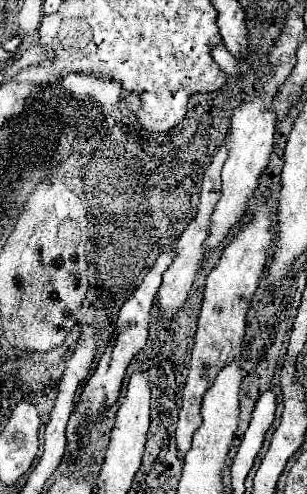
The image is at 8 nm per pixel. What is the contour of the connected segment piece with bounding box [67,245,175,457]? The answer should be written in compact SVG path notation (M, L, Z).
M165 247L161 251L161 255L157 257L153 269L145 275L143 283L133 291L133 295L123 303L121 311L119 311L119 317L117 317L117 325L115 325L115 335L111 339L111 345L105 349L105 353L101 355L99 363L97 363L97 369L95 373L87 379L85 387L83 387L83 393L81 393L81 401L79 405L75 407L75 413L71 413L69 417L69 423L67 423L67 447L71 451L73 457L77 457L77 449L79 449L79 437L77 437L77 427L85 423L85 419L97 419L103 415L103 411L107 407L111 407L117 397L119 397L119 389L121 389L121 383L123 383L123 377L125 377L125 369L129 365L129 361L145 347L147 343L147 329L149 329L149 311L151 311L151 305L155 301L155 295L157 295L157 289L161 285L161 275L165 273L165 269L173 263L175 259L175 247Z

